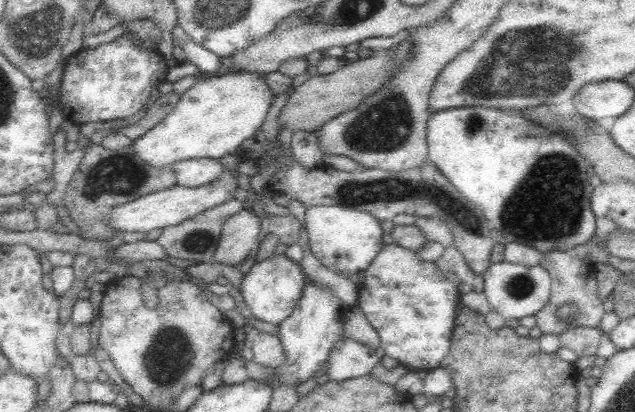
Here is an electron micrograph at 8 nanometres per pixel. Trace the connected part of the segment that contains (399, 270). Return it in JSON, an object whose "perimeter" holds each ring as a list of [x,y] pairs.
{"perimeter":[[[395,244],[385,245],[362,274],[360,295],[357,304],[368,323],[377,331],[384,355],[396,359],[399,365],[411,370],[430,371],[441,366],[448,355],[456,318],[460,305],[459,289],[452,283],[435,263],[428,263],[417,253]]]}

